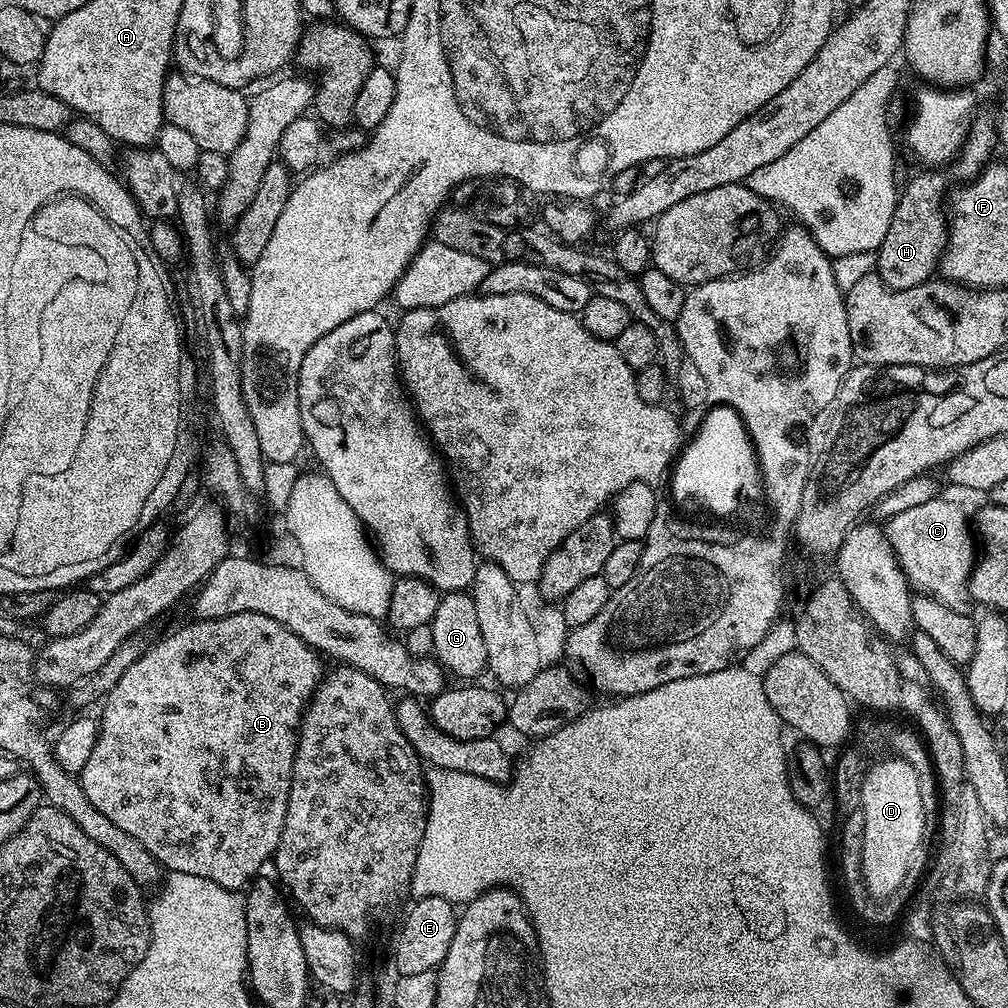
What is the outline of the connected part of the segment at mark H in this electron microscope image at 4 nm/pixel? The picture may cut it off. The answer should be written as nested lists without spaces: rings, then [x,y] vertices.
[[[924,170],[901,189],[894,218],[877,248],[875,273],[890,289],[910,289],[931,279],[948,240],[947,217],[943,202],[950,184],[940,170]]]

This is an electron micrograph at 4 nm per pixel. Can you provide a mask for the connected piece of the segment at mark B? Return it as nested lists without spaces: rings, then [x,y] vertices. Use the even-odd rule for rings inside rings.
[[[243,612],[230,614],[213,620],[193,619],[192,624],[184,624],[177,632],[161,638],[157,644],[149,643],[144,652],[118,678],[114,690],[103,697],[104,713],[99,713],[100,733],[94,742],[94,750],[86,766],[78,773],[78,779],[86,798],[94,802],[118,830],[126,830],[130,838],[138,838],[150,854],[159,862],[161,869],[182,874],[198,874],[198,878],[210,878],[218,886],[233,890],[243,889],[256,880],[259,868],[271,861],[282,834],[284,819],[288,813],[292,767],[296,757],[296,737],[300,721],[304,719],[304,710],[316,693],[316,687],[325,675],[326,668],[320,665],[321,653],[315,652],[298,634],[286,630],[282,622],[266,618],[266,614]]]

